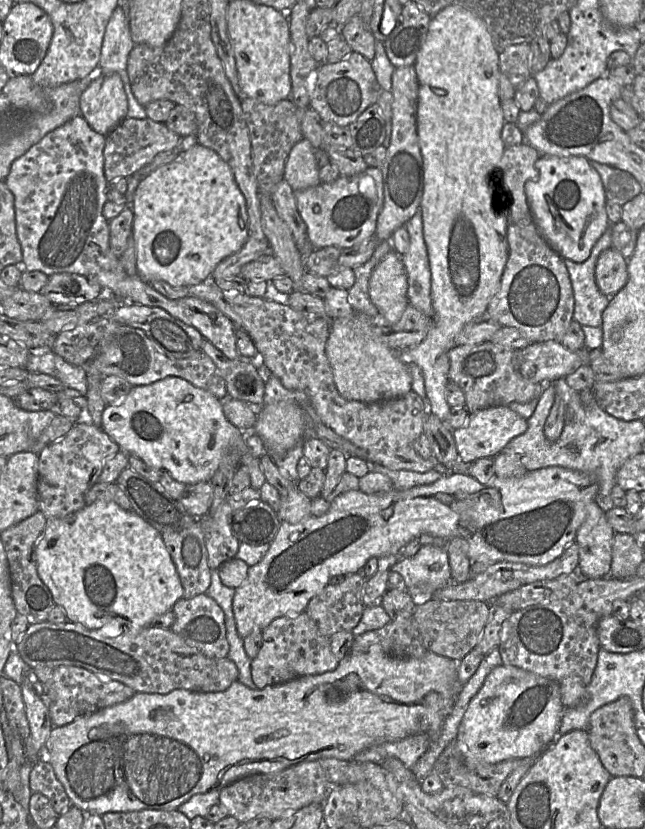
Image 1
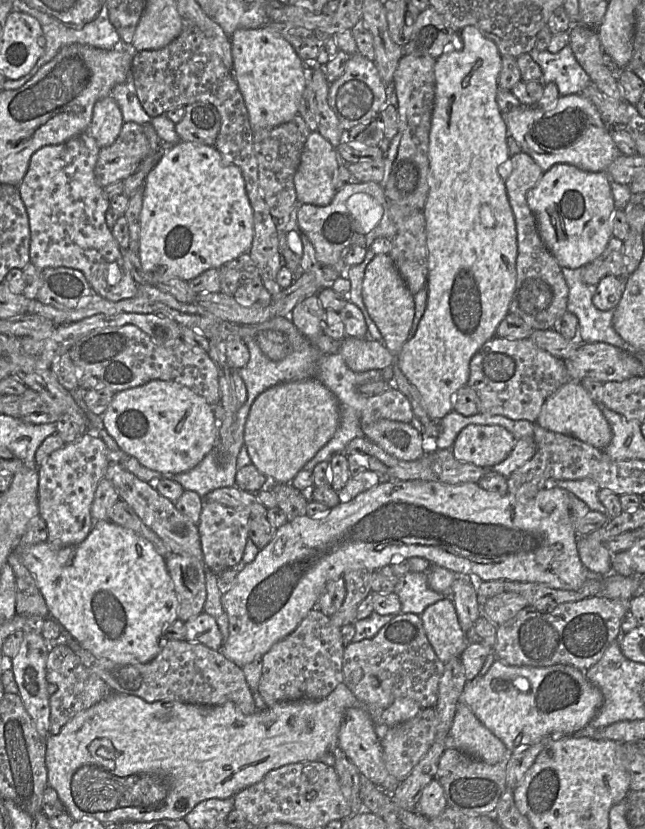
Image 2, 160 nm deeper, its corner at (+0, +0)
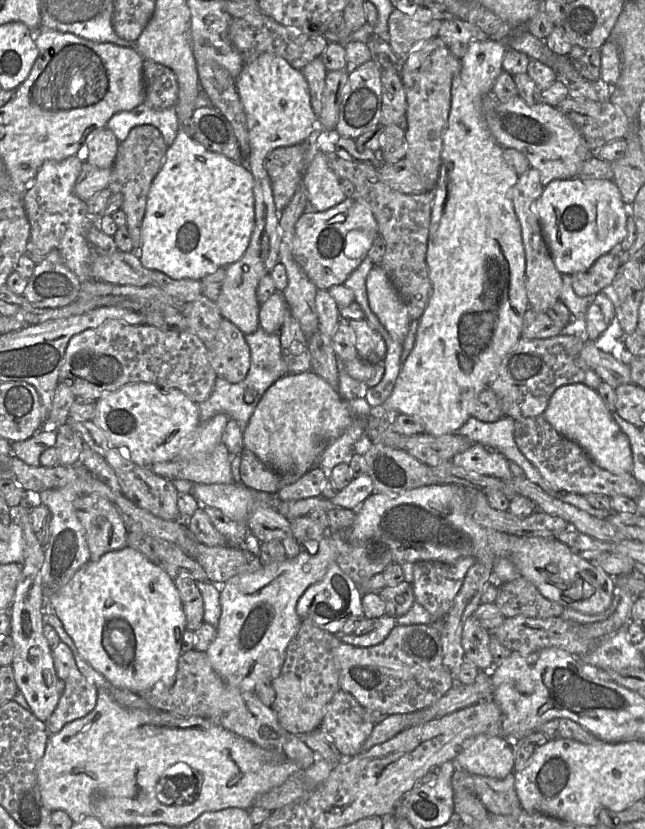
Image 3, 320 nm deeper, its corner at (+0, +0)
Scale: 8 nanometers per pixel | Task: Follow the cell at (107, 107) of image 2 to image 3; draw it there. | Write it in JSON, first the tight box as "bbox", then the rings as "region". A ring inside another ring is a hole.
{"bbox":[86,126,120,168],"region":[[[107,126],[93,130],[86,138],[87,161],[99,168],[112,168],[120,141]]]}

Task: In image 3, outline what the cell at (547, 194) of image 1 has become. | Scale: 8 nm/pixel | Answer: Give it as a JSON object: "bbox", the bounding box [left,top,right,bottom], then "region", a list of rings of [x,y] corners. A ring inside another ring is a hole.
{"bbox":[534,180,628,274],"region":[[[553,180],[545,186],[534,210],[561,274],[587,271],[599,257],[620,248],[628,233],[626,203],[613,180]]]}

